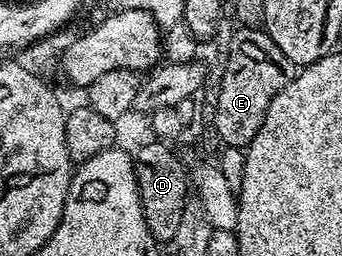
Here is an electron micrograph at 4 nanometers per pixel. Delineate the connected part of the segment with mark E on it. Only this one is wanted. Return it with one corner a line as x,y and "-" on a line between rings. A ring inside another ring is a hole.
241,26
229,38
229,55
225,58
225,71
221,74
221,87
217,90
217,107
213,110
211,126
226,147
248,148
255,140
255,132
267,116
271,100
293,79
295,67
271,40
264,29

